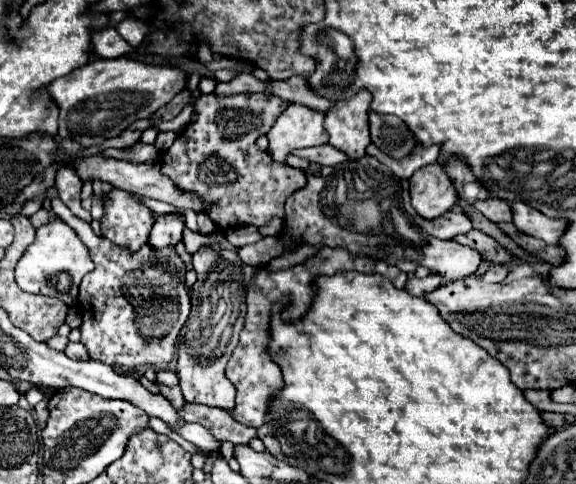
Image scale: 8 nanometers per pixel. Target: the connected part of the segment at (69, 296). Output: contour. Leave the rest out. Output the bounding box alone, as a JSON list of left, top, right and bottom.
[16,219,92,305]

